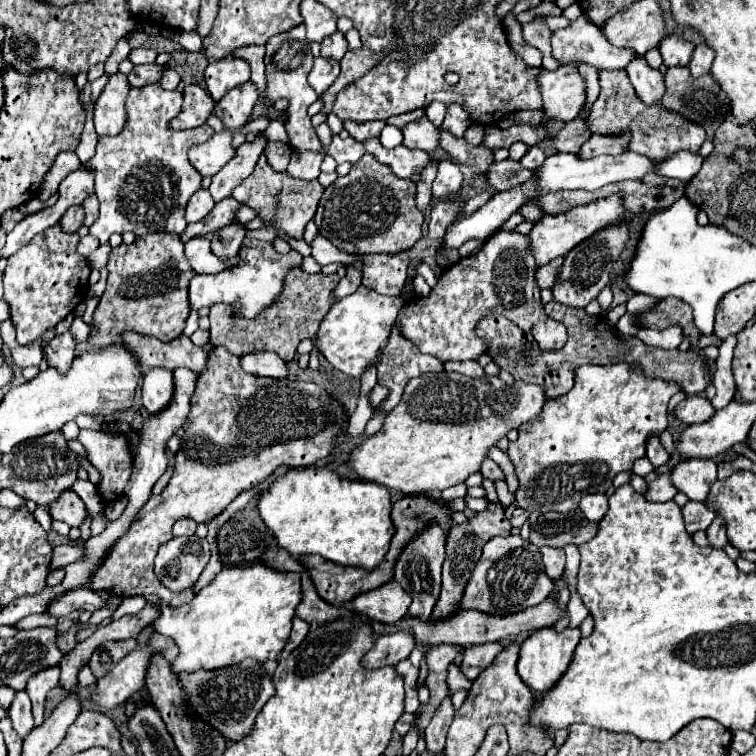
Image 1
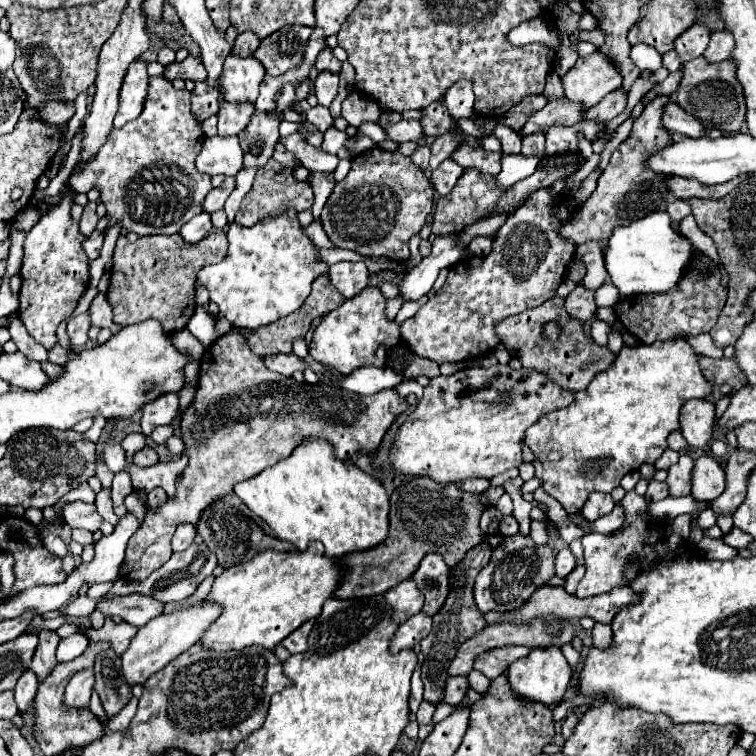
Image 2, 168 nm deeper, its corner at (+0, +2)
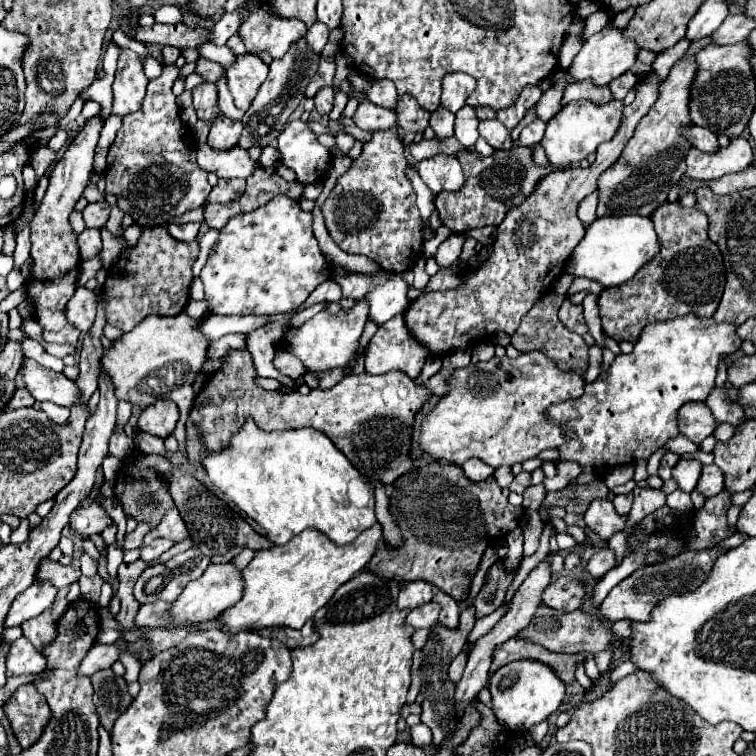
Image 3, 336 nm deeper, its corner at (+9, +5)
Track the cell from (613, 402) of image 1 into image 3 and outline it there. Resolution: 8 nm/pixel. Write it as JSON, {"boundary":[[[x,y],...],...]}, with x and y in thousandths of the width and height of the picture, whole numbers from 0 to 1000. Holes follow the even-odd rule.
{"boundary":[[[921,417],[894,419],[894,422],[884,422],[884,425],[878,425],[878,427],[862,427],[862,433],[854,433],[854,435],[852,435],[852,443],[841,451],[836,467],[831,467],[831,470],[825,470],[825,467],[815,470],[815,475],[810,478],[810,483],[804,485],[804,491],[796,493],[794,501],[788,501],[786,507],[775,507],[775,509],[772,509],[770,525],[728,537],[722,544],[725,560],[738,562],[738,565],[743,567],[743,578],[749,581],[746,589],[741,589],[741,594],[738,594],[738,599],[741,599],[738,610],[733,610],[733,612],[759,610],[759,612],[765,612],[765,615],[770,618],[770,626],[767,626],[754,642],[778,642],[778,639],[783,639],[783,636],[791,636],[791,634],[796,631],[796,623],[799,623],[799,620],[817,618],[817,615],[828,615],[828,612],[839,612],[839,610],[844,610],[844,607],[854,610],[868,594],[873,594],[876,589],[881,589],[881,583],[892,581],[892,578],[899,573],[899,570],[897,570],[897,562],[894,562],[894,546],[897,546],[897,541],[899,541],[905,533],[910,533],[910,530],[934,530],[934,525],[939,522],[939,517],[942,517],[942,512],[944,512],[944,499],[947,499],[947,488],[950,488],[952,472],[955,472],[955,470],[968,470],[968,467],[974,467],[976,459],[979,459],[979,454],[981,454],[981,448],[974,443],[974,433],[971,433],[971,430],[966,430],[966,427],[952,427],[952,430],[950,430],[950,427],[944,427],[942,422],[926,425]],[[743,538],[746,538],[746,541],[743,541]],[[754,570],[762,573],[762,581],[751,578]]]}

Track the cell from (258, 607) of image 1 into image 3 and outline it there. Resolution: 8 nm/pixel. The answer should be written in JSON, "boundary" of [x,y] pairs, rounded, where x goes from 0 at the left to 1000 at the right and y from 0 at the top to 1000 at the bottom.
{"boundary":[[[500,692],[455,724],[442,724],[442,718],[431,708],[407,700],[378,721],[339,729],[333,742],[317,758],[323,769],[320,792],[310,803],[291,811],[291,832],[304,840],[349,829],[397,832],[407,819],[415,816],[423,803],[429,803],[429,798],[450,774],[463,769],[481,753],[487,739],[497,731],[503,713],[505,697]]]}

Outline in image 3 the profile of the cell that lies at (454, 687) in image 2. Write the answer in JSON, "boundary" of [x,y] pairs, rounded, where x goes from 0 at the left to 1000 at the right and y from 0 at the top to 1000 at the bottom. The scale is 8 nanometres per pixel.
{"boundary":[[[608,864],[598,877],[595,877],[595,885],[593,885],[593,893],[595,893],[595,901],[603,906],[611,896],[611,888],[614,888],[614,877],[616,877],[616,869],[614,864]]]}

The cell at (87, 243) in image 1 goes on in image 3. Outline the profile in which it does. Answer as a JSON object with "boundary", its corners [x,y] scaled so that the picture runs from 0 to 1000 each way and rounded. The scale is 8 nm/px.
{"boundary":[[[111,303],[103,311],[103,327],[106,327],[106,340],[108,345],[116,345],[127,340],[135,332],[135,316],[130,303]]]}

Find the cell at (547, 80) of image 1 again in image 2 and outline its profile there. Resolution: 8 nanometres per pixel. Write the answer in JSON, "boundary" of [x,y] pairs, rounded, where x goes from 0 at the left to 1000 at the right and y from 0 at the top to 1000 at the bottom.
{"boundary":[[[787,66],[779,74],[766,74],[763,85],[745,103],[747,130],[755,135],[769,135],[779,143],[819,114],[821,95],[795,66]]]}

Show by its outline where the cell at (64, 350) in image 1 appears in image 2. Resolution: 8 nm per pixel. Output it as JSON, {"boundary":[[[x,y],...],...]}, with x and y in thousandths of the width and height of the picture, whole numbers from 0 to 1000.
{"boundary":[[[110,413],[104,418],[97,418],[91,421],[89,426],[89,444],[91,444],[91,452],[97,460],[104,460],[115,452],[115,439],[120,434],[120,421],[118,421],[118,413]]]}

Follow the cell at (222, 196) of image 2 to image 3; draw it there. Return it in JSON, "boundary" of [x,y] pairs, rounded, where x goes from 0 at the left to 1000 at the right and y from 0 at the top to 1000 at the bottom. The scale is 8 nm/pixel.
{"boundary":[[[291,237],[288,245],[278,253],[275,269],[302,269],[320,258],[325,239],[323,237]]]}

